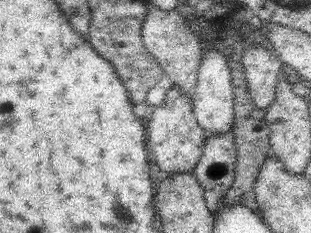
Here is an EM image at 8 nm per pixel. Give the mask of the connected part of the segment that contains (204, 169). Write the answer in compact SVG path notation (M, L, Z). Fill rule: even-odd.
M233 129L205 139L203 154L192 172L203 187L206 207L213 215L221 209L226 191L234 181L236 162Z

